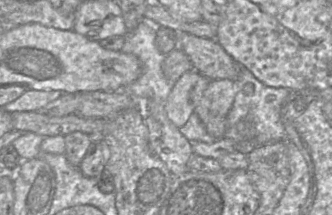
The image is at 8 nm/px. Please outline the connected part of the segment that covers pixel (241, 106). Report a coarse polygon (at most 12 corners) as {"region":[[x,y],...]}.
{"region":[[242,68],[227,126],[254,124],[259,144],[283,141],[291,93]]}

